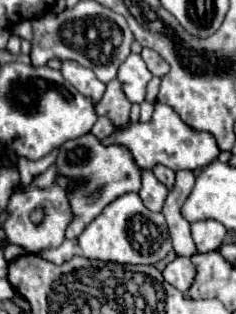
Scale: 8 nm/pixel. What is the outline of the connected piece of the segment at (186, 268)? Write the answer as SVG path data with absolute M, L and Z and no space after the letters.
M175 257L163 269L163 279L179 291L187 291L189 285L193 283L193 277L195 277L195 267L187 257Z

